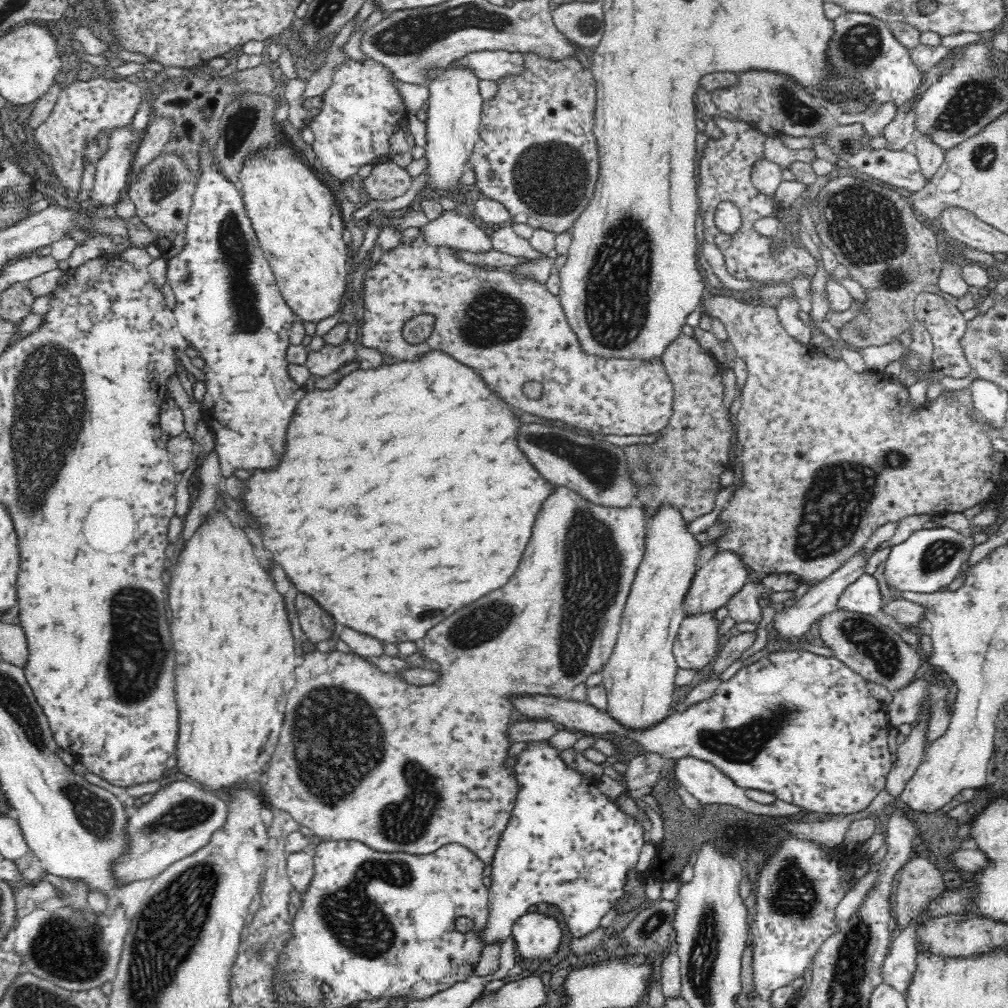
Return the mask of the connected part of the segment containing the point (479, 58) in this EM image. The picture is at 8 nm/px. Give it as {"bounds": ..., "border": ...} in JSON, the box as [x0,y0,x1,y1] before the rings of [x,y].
{"bounds":[452,50,524,81],"border":[[[507,50],[478,51],[466,54],[464,58],[452,63],[468,64],[475,70],[480,80],[497,81],[506,76],[524,74],[524,54]]]}

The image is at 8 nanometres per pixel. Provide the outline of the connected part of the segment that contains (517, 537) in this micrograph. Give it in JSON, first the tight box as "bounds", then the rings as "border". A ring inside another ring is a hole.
{"bounds":[248,350,554,644],"border":[[[430,350],[416,359],[398,360],[392,365],[383,363],[372,370],[355,369],[344,375],[332,390],[307,392],[298,402],[296,414],[292,416],[292,426],[288,430],[284,464],[274,472],[256,472],[256,476],[248,482],[248,508],[254,512],[254,516],[258,516],[264,528],[264,546],[272,550],[274,560],[288,572],[298,590],[314,596],[326,610],[330,604],[330,612],[334,614],[336,622],[372,634],[378,640],[394,644],[407,640],[414,642],[424,638],[442,618],[448,618],[452,612],[476,602],[478,598],[504,588],[520,566],[522,552],[530,542],[530,534],[542,504],[554,492],[554,486],[538,474],[520,448],[520,422],[522,420],[512,412],[512,408],[488,388],[488,383],[476,370],[442,350]],[[406,620],[412,622],[410,636],[406,636]]]}

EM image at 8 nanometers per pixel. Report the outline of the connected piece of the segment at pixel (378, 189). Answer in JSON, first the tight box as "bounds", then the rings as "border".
{"bounds":[362,162,413,200],"border":[[[393,162],[380,163],[372,168],[370,174],[362,179],[373,200],[390,200],[402,196],[413,182],[410,169],[400,168]]]}

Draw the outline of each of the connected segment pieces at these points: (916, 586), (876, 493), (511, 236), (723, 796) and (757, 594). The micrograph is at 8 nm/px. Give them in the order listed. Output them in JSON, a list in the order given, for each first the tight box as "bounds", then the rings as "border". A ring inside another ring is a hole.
[{"bounds":[882,527,974,594],"border":[[[949,527],[917,530],[904,542],[891,546],[882,576],[896,592],[932,594],[947,587],[958,576],[960,566],[969,558],[974,546],[972,533],[966,536]]]},{"bounds":[701,294,1006,584],"border":[[[723,294],[712,296],[712,298],[702,296],[701,304],[706,309],[706,313],[723,322],[736,356],[746,363],[748,374],[741,395],[741,407],[736,416],[736,424],[739,427],[736,440],[742,446],[742,455],[739,456],[743,468],[740,470],[742,484],[732,493],[728,506],[720,510],[715,520],[717,524],[724,526],[723,533],[716,542],[718,551],[736,551],[742,555],[745,564],[761,576],[771,573],[795,574],[801,578],[801,582],[816,584],[847,564],[852,556],[868,542],[870,536],[878,528],[882,528],[886,522],[898,523],[899,520],[910,515],[930,515],[943,510],[964,512],[975,504],[985,501],[994,493],[1002,493],[1002,489],[998,489],[1002,482],[999,479],[999,472],[1006,468],[998,468],[988,458],[988,455],[995,451],[991,449],[991,439],[984,433],[982,425],[974,421],[974,408],[967,388],[956,390],[956,396],[948,402],[938,395],[935,400],[929,400],[917,408],[910,402],[907,387],[899,380],[892,380],[883,373],[873,371],[854,372],[844,360],[832,360],[826,357],[821,349],[815,348],[810,343],[798,342],[782,327],[774,307],[766,307],[763,304],[756,306],[749,301],[743,304],[738,299],[735,300],[730,295],[724,296]]]},{"bounds":[490,226,546,260],"border":[[[511,226],[498,228],[490,235],[490,238],[493,244],[492,248],[500,252],[532,260],[546,258],[546,253],[536,250],[528,239],[514,233]]]},{"bounds":[672,757,806,817],"border":[[[684,757],[676,760],[672,772],[674,772],[674,776],[676,776],[680,787],[683,787],[687,792],[690,792],[690,794],[706,805],[736,806],[736,808],[740,808],[740,810],[744,810],[744,812],[750,812],[758,816],[793,817],[806,812],[806,810],[801,807],[786,803],[778,798],[771,804],[759,804],[758,802],[754,802],[754,800],[750,800],[750,798],[746,797],[746,789],[736,785],[728,776],[725,776],[719,769],[716,769],[716,766],[694,757]]]},{"bounds":[728,580,779,626],"border":[[[760,580],[746,584],[739,594],[728,602],[728,615],[738,624],[746,622],[746,624],[758,626],[762,622],[766,608],[779,606],[772,602],[772,591]],[[762,602],[764,602],[764,608],[760,606]]]}]

